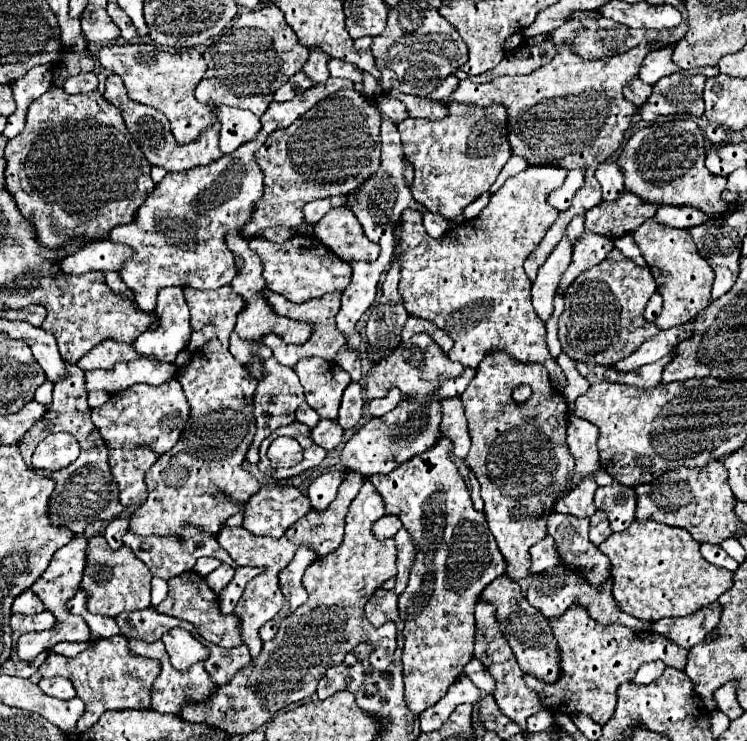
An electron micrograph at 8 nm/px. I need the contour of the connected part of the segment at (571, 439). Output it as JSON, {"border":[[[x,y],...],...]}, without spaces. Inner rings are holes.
{"border":[[[581,417],[569,419],[567,443],[569,443],[569,451],[575,457],[573,487],[579,483],[581,477],[599,469],[597,441],[599,441],[599,427],[597,425],[591,425],[591,421],[581,419]]]}

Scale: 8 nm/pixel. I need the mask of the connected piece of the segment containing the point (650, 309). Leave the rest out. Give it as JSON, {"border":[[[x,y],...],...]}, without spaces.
{"border":[[[653,293],[649,303],[647,303],[647,307],[645,307],[645,319],[647,321],[655,321],[659,317],[661,309],[663,309],[663,299],[661,299],[659,293]]]}

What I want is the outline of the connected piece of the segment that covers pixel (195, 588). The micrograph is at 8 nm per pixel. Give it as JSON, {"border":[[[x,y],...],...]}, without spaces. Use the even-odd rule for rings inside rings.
{"border":[[[187,571],[181,573],[173,579],[169,579],[169,595],[167,599],[157,607],[159,613],[177,617],[177,619],[185,619],[191,621],[197,629],[197,633],[205,639],[211,641],[219,647],[235,647],[235,645],[243,645],[241,639],[241,631],[239,631],[239,617],[235,617],[235,613],[223,615],[219,609],[219,597],[217,593],[207,585],[205,577],[201,577],[199,573]]]}

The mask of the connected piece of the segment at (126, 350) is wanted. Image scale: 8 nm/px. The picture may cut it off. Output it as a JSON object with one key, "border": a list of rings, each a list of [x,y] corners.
{"border":[[[101,341],[91,349],[87,355],[83,355],[77,361],[77,367],[83,371],[91,369],[113,369],[117,361],[135,361],[135,359],[149,359],[155,361],[157,357],[139,357],[133,349],[133,345],[121,343],[121,341]]]}

